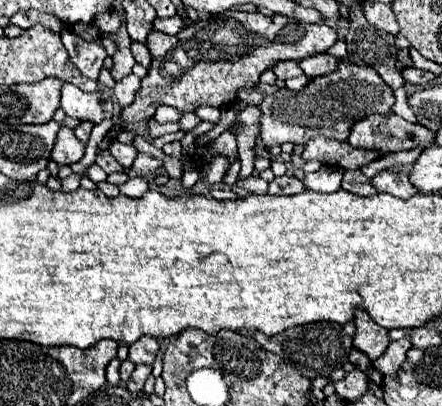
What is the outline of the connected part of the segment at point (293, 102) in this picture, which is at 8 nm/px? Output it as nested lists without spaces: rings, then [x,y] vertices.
[[[341,61],[329,75],[311,79],[301,91],[279,89],[271,97],[265,97],[259,105],[259,135],[265,147],[283,145],[285,141],[305,145],[311,137],[323,135],[337,141],[347,141],[349,131],[357,119],[369,113],[391,113],[395,95],[387,89],[385,81],[371,67],[357,67],[349,61]]]

